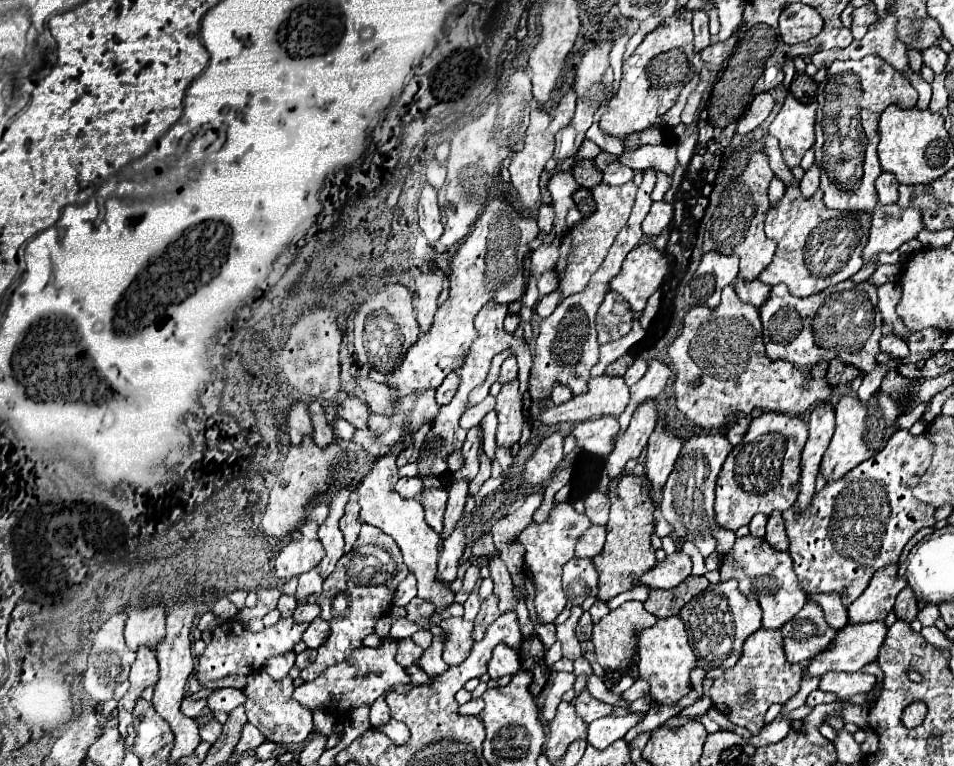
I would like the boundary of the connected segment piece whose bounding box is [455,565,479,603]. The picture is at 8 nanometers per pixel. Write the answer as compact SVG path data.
M471 565L471 567L467 569L465 577L463 577L463 587L461 587L461 591L457 593L455 603L465 603L465 601L467 601L467 597L469 597L469 593L473 591L477 579L479 579L479 567L477 567L477 565Z

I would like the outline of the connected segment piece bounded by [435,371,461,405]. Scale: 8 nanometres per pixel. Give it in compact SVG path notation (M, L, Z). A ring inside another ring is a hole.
M451 371L447 377L445 377L445 381L437 387L437 393L435 393L435 399L437 399L437 403L439 405L445 405L445 403L449 403L451 399L453 399L453 395L457 393L457 389L459 389L459 383L461 383L461 379L459 379L459 375L455 373L455 371Z

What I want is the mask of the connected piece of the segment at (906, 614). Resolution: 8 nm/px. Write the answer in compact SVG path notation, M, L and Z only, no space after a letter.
M905 587L905 589L897 595L897 601L895 601L893 613L897 615L899 621L905 621L905 623L911 623L911 621L917 619L919 607L917 607L917 599L913 597L913 593L911 593L909 587Z

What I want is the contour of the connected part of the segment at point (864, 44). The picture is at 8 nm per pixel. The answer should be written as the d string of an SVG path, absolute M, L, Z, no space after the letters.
M887 13L887 17L873 31L867 31L867 35L861 41L853 41L845 49L819 51L811 57L811 61L815 67L827 69L837 59L863 59L865 55L877 55L885 59L899 73L909 69L907 47L897 39L895 17L891 13Z

